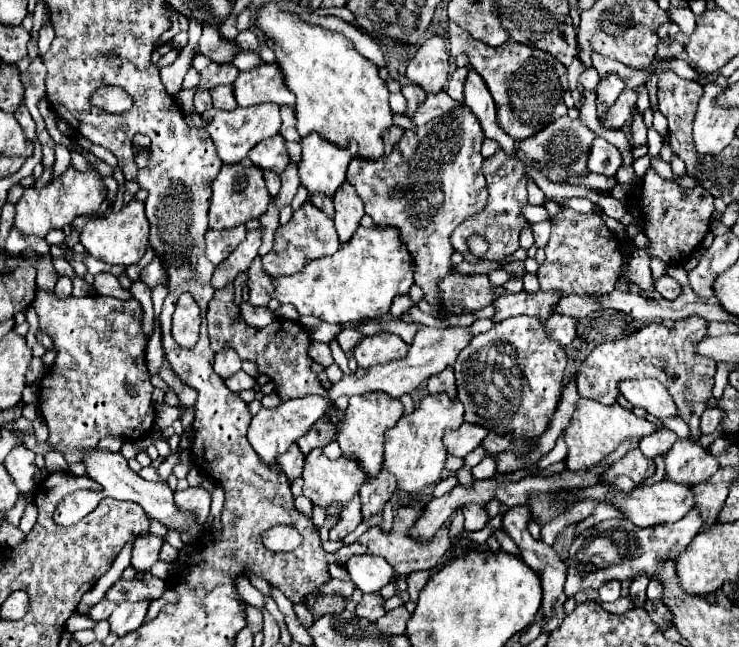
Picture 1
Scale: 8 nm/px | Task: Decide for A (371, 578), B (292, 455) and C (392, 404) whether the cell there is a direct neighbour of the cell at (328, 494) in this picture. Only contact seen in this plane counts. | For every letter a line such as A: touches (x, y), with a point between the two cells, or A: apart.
A: apart
B: touches (303, 466)
C: touches (365, 471)

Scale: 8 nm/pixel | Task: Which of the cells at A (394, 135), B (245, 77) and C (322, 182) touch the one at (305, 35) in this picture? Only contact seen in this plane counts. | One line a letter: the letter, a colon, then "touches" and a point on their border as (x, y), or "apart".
A: touches (383, 140)
B: touches (286, 84)
C: touches (332, 142)

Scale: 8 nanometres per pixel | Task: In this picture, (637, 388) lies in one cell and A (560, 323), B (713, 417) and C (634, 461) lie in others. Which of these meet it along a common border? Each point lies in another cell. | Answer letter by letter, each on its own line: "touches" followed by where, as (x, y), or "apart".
A: apart
B: apart
C: apart

